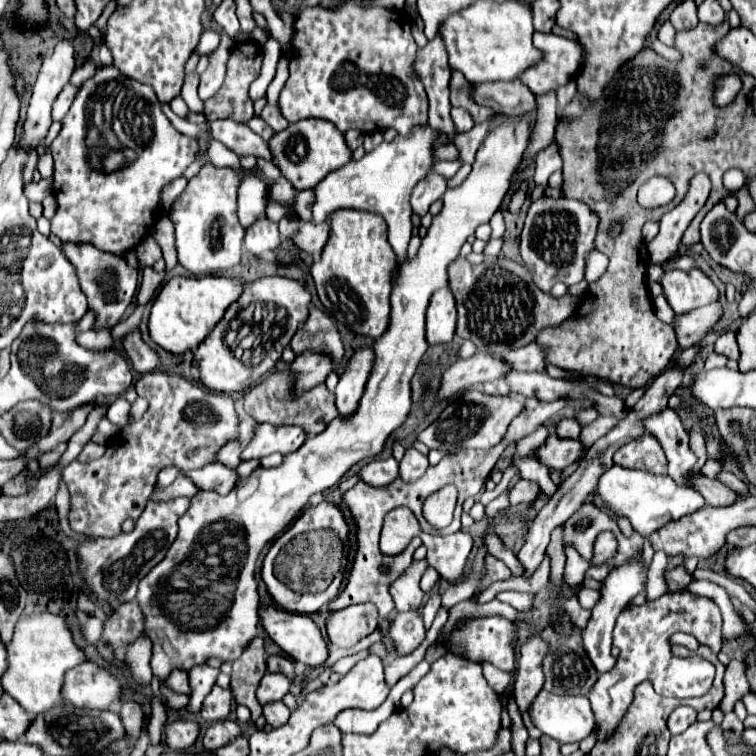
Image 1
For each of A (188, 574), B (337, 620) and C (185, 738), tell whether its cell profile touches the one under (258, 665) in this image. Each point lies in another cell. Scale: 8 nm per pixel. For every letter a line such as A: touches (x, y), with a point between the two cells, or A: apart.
A: touches (246, 648)
B: apart
C: apart

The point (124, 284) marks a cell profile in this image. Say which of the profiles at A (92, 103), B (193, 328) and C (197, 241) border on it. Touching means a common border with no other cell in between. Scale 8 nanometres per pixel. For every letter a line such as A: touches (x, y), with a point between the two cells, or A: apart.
A: touches (95, 247)
B: apart
C: apart

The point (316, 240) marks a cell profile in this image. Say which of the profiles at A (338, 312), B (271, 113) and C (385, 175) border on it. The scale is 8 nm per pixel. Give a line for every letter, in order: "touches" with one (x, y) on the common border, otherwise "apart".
A: touches (326, 241)
B: apart
C: touches (319, 223)

